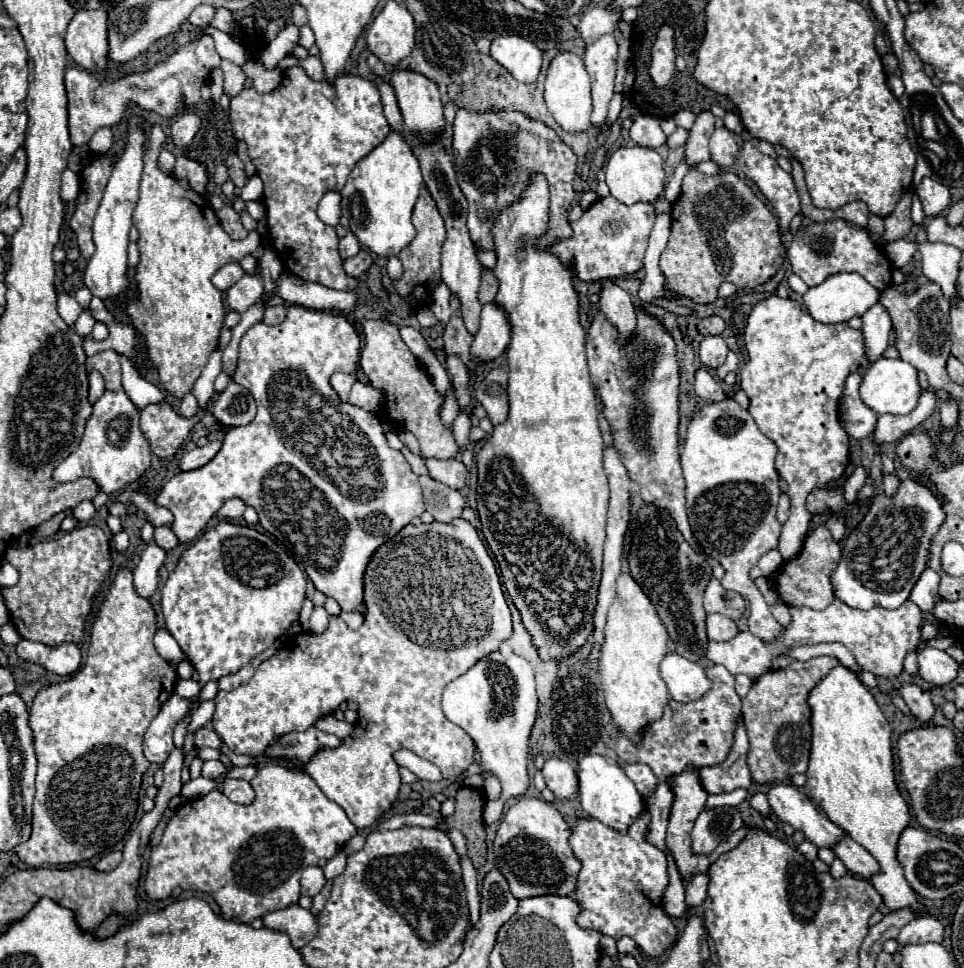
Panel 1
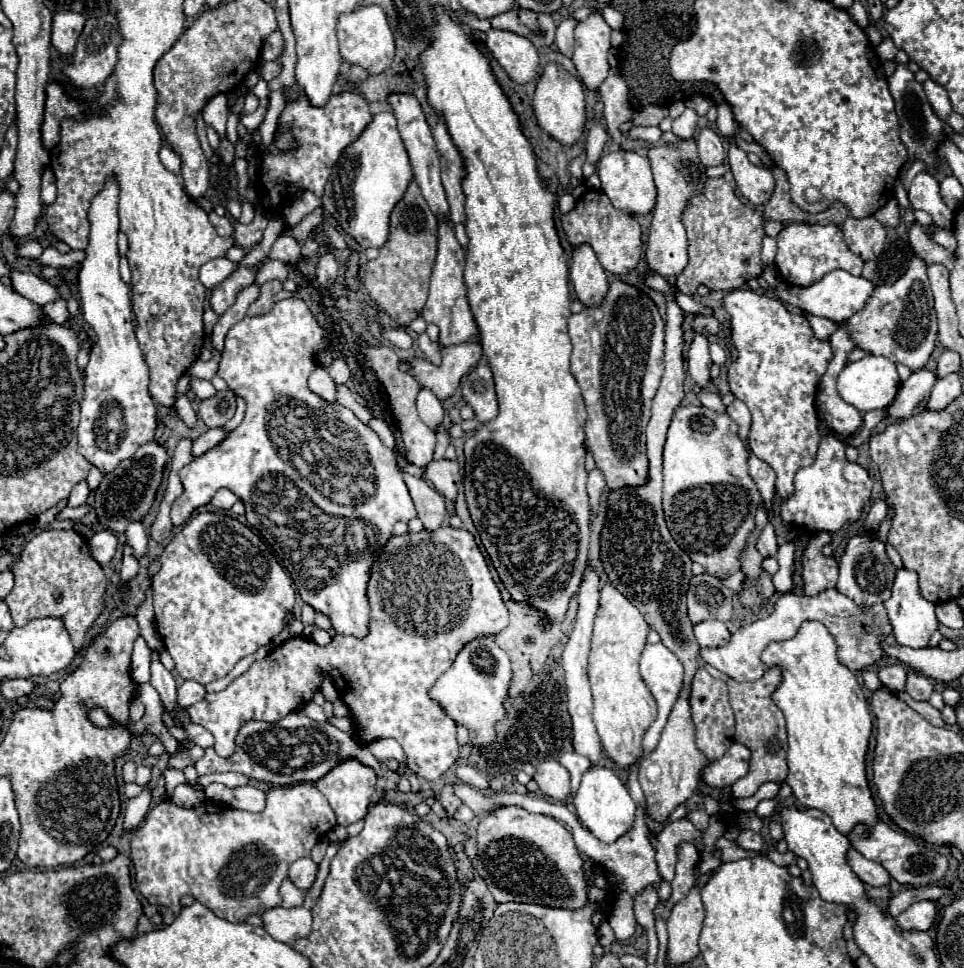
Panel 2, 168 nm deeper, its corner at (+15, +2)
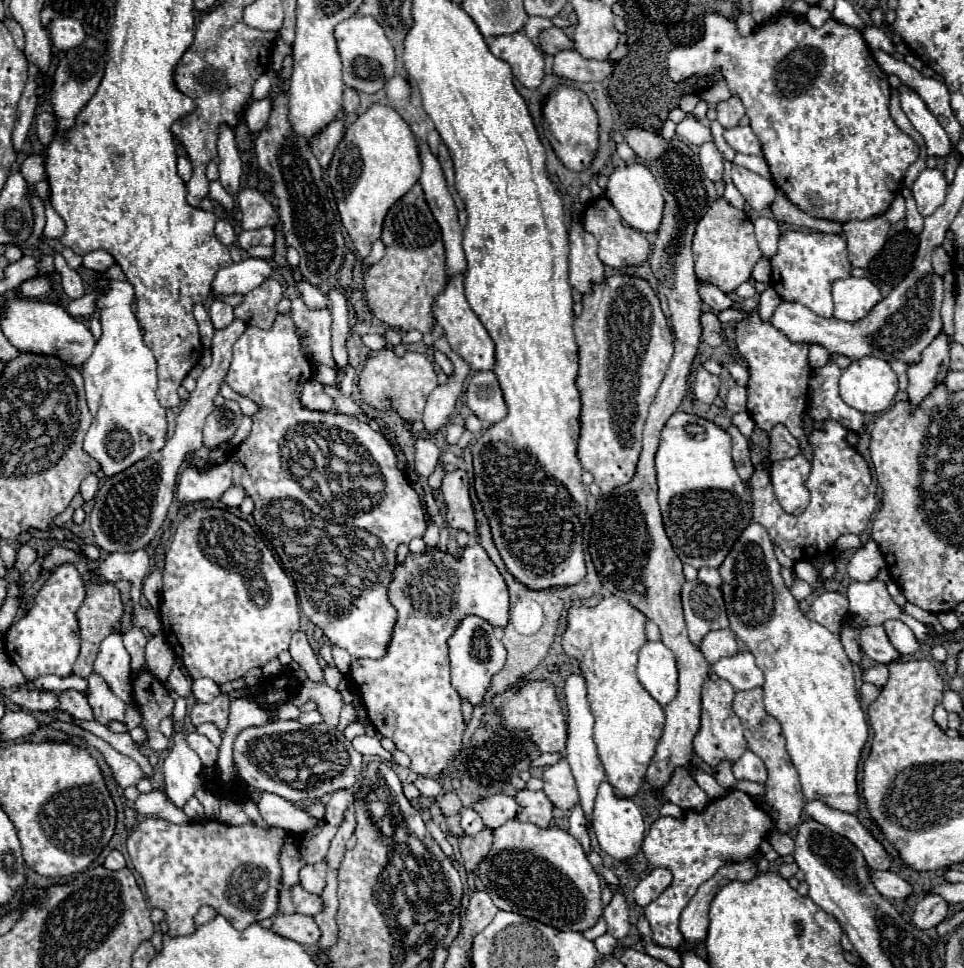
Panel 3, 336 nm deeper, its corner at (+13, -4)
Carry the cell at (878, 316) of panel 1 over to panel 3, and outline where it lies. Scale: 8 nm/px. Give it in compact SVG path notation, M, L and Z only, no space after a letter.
M826 362L822 368L812 372L808 392L808 414L816 422L834 420L850 432L860 432L864 426L862 414L844 404L838 394L840 374L842 370L834 362Z

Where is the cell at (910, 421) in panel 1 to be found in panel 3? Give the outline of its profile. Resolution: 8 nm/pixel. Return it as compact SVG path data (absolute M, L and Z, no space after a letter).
M940 334L924 352L920 364L908 368L908 400L914 408L922 404L922 400L944 382L948 372L948 342L946 334Z

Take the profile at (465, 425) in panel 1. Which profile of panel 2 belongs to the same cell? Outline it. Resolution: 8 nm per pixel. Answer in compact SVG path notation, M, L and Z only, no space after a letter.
M440 224L438 230L438 256L432 268L430 278L430 294L426 300L426 306L422 310L422 318L426 322L432 322L440 328L440 344L464 344L464 342L480 342L478 326L474 322L474 316L470 312L470 304L466 298L466 286L464 286L464 264L466 254L462 246L458 244L454 230L450 224Z

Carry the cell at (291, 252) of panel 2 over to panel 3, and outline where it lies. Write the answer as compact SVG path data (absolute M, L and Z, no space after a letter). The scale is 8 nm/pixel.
M244 258L238 264L220 268L212 280L214 294L248 294L272 274L272 264L262 258Z

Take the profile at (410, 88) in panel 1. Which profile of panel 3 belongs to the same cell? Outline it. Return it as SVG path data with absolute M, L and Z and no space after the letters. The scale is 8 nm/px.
M418 140L418 152L420 152L420 162L422 162L420 184L422 184L422 190L424 190L424 198L426 198L426 202L430 206L436 222L440 224L442 240L444 240L444 246L446 246L446 270L448 270L448 276L452 276L452 274L458 274L458 272L466 270L466 258L464 258L464 250L462 250L462 228L458 224L458 210L456 210L454 200L452 200L452 196L448 192L444 172L440 168L436 156L430 152L430 146L424 144L422 140Z

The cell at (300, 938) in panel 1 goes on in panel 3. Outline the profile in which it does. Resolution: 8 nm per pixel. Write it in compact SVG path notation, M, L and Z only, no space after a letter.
M276 914L272 920L272 930L288 940L294 940L302 946L314 946L320 940L320 930L312 916L304 914Z

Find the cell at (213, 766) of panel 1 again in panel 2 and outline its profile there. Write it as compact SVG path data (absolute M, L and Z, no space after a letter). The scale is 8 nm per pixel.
M302 710L290 712L278 722L246 722L236 738L236 750L230 758L220 758L214 748L206 748L204 756L196 762L198 776L212 772L240 772L256 782L274 786L288 786L298 782L318 782L328 770L340 762L358 760L382 776L380 762L372 756L368 744L362 744L354 734L342 732L330 722L314 722Z

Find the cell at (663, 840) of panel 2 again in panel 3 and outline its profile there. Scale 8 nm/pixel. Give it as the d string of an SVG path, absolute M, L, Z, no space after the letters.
M654 868L634 890L634 900L640 906L654 902L672 884L672 872L668 868Z

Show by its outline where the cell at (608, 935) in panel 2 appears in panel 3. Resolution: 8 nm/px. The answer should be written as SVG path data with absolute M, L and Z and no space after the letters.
M610 886L614 892L612 902L604 908L604 920L608 924L608 934L612 934L616 940L622 940L628 930L630 930L630 922L628 922L628 908L624 902L624 896L616 892L614 886Z

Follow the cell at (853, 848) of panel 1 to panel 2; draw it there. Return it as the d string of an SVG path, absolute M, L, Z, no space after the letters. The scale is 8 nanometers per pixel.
M850 848L848 864L858 874L858 878L862 878L870 886L886 886L890 882L890 874L878 862L866 860L856 848Z

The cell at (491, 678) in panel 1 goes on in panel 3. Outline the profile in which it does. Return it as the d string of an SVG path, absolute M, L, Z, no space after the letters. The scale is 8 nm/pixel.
M466 616L466 620L462 620L454 636L448 640L448 648L450 648L450 676L454 690L462 700L470 702L472 706L482 706L484 696L492 684L492 676L504 670L506 666L506 648L502 646L500 640L496 640L492 626L478 616Z

